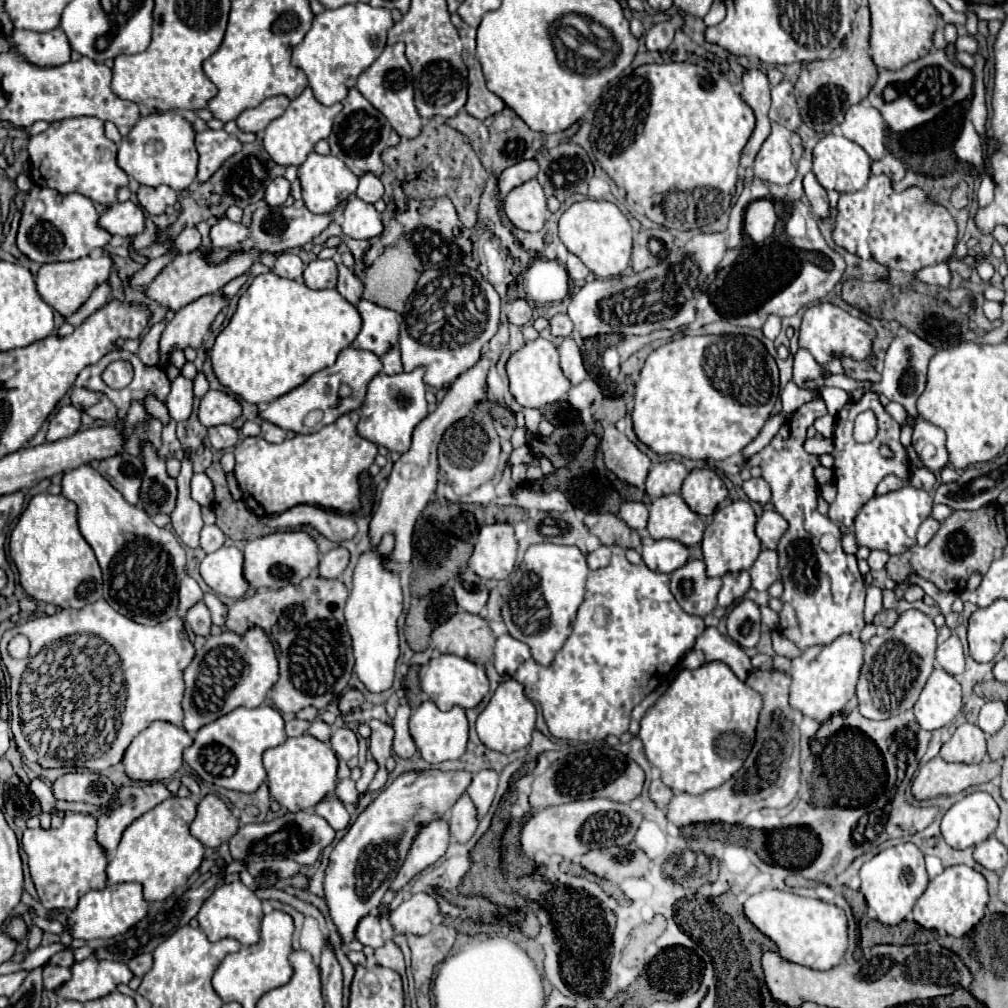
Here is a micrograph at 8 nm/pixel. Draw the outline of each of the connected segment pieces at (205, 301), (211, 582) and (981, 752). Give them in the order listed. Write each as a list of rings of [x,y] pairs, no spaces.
[[[221,292],[213,296],[201,296],[195,302],[183,306],[175,312],[173,320],[167,322],[167,328],[159,340],[159,366],[167,368],[171,360],[171,352],[175,348],[199,348],[211,328],[215,316],[227,306],[227,300]]]
[[[221,546],[207,554],[199,572],[211,590],[229,598],[241,598],[249,588],[243,578],[243,552],[235,546]]]
[[[963,724],[955,730],[951,740],[941,746],[939,756],[945,762],[963,762],[963,764],[981,762],[987,756],[985,740],[987,736],[979,726]]]

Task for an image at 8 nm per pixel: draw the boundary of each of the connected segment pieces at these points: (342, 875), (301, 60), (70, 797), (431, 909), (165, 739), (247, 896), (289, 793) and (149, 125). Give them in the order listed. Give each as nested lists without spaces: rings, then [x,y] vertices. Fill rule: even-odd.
[[[423,770],[401,774],[397,780],[393,780],[393,784],[381,790],[381,794],[353,822],[349,832],[337,842],[329,858],[323,888],[331,920],[339,928],[345,942],[355,938],[357,922],[363,916],[377,912],[387,888],[405,862],[413,836],[419,832],[419,824],[445,816],[451,804],[467,790],[469,784],[471,774],[465,770]]]
[[[363,2],[347,4],[335,10],[323,10],[313,18],[313,26],[301,44],[295,46],[291,64],[299,66],[307,74],[315,98],[321,104],[331,106],[341,102],[349,88],[355,86],[357,76],[377,60],[387,45],[387,30],[393,24],[391,10],[373,8]]]
[[[73,772],[55,780],[53,794],[57,800],[87,802],[107,808],[115,796],[113,782],[97,772]]]
[[[413,894],[391,912],[389,922],[395,934],[425,936],[433,926],[433,918],[439,914],[437,902],[429,894]]]
[[[153,722],[143,732],[139,732],[133,738],[133,742],[129,744],[129,748],[125,750],[125,756],[123,756],[125,774],[131,780],[141,780],[141,782],[165,780],[181,768],[181,762],[183,762],[181,752],[183,752],[183,748],[187,748],[191,744],[193,744],[193,738],[183,728],[173,726],[169,722]]]
[[[231,882],[231,884],[221,884],[201,906],[197,920],[201,930],[211,942],[223,940],[223,938],[235,938],[243,946],[251,946],[259,940],[259,930],[261,930],[261,900],[255,896],[253,890],[249,890],[243,882]]]
[[[303,734],[299,738],[287,738],[285,744],[269,748],[263,754],[263,766],[267,770],[269,794],[289,812],[311,810],[321,798],[335,792],[337,786],[337,756],[329,744]]]
[[[157,112],[143,114],[135,128],[123,136],[117,154],[119,166],[135,178],[141,186],[169,186],[177,192],[191,186],[197,178],[197,150],[195,150],[195,132],[191,124],[177,112]]]

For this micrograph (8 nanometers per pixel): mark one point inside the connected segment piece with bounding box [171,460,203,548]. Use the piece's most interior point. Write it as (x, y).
(186, 518)

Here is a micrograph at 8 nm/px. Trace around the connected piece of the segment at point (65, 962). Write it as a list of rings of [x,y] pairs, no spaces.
[[[65,948],[65,950],[57,952],[57,954],[53,954],[53,956],[51,956],[51,960],[49,960],[49,962],[51,962],[51,964],[55,964],[55,966],[67,966],[67,968],[71,968],[71,966],[73,966],[73,962],[75,962],[73,950],[71,950],[71,948]]]

